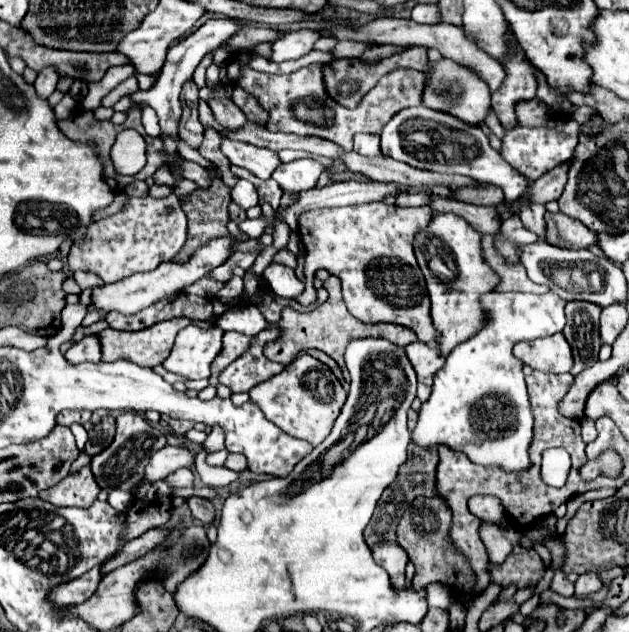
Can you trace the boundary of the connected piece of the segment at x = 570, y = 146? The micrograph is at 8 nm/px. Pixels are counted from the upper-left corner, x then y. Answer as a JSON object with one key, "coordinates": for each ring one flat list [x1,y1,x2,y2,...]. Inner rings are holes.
{"coordinates":[[560,120,556,124,556,128,512,128,506,132,504,140,502,140,502,158,514,168,518,170,524,178,528,178,530,182,538,180,542,174,546,174,546,170,552,170,554,166,566,162,568,158,572,158,574,154,574,146,578,144,578,130,580,124,578,122,568,122,568,120]]}

